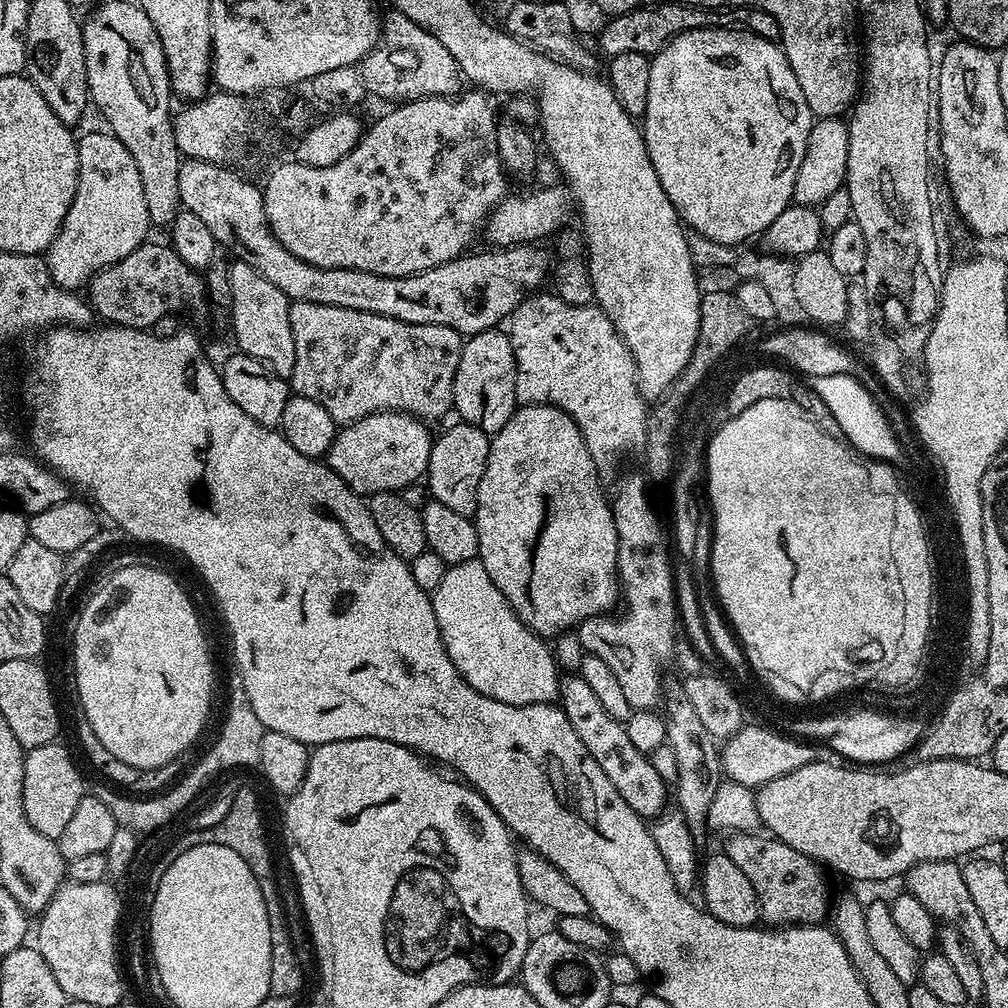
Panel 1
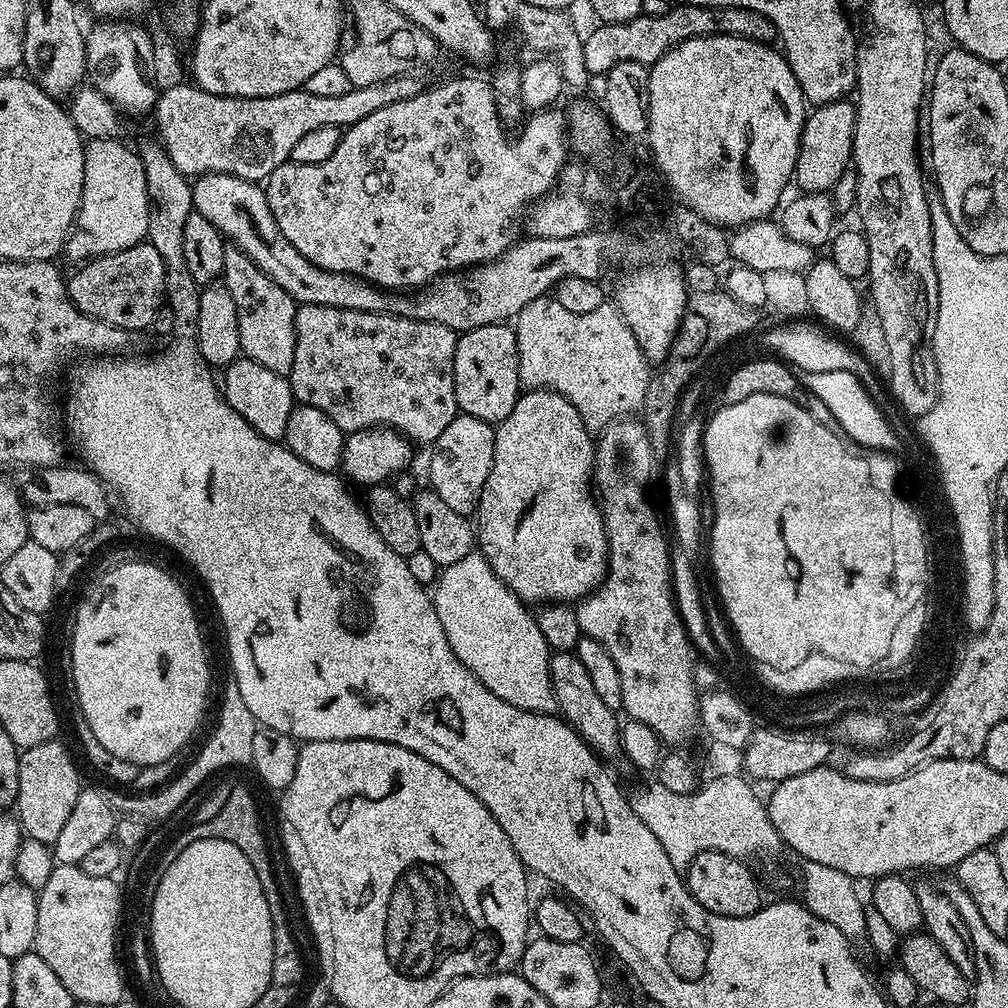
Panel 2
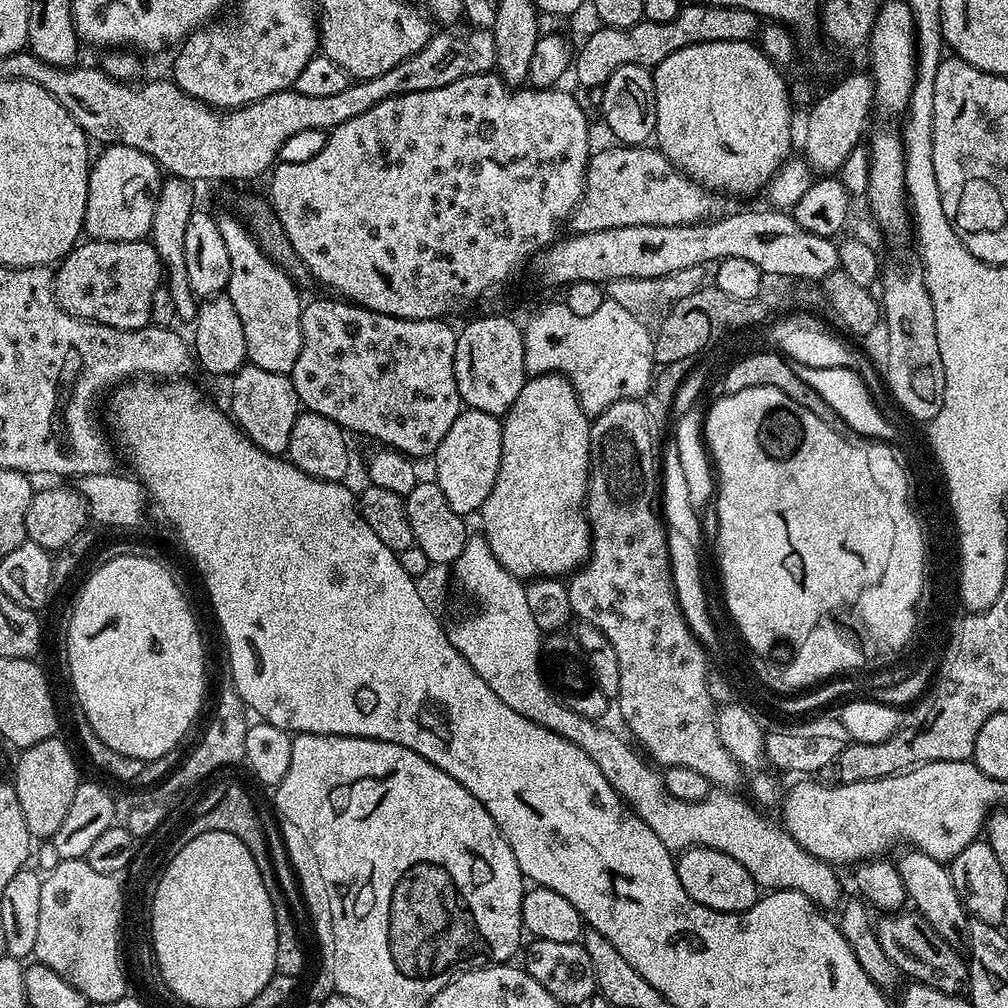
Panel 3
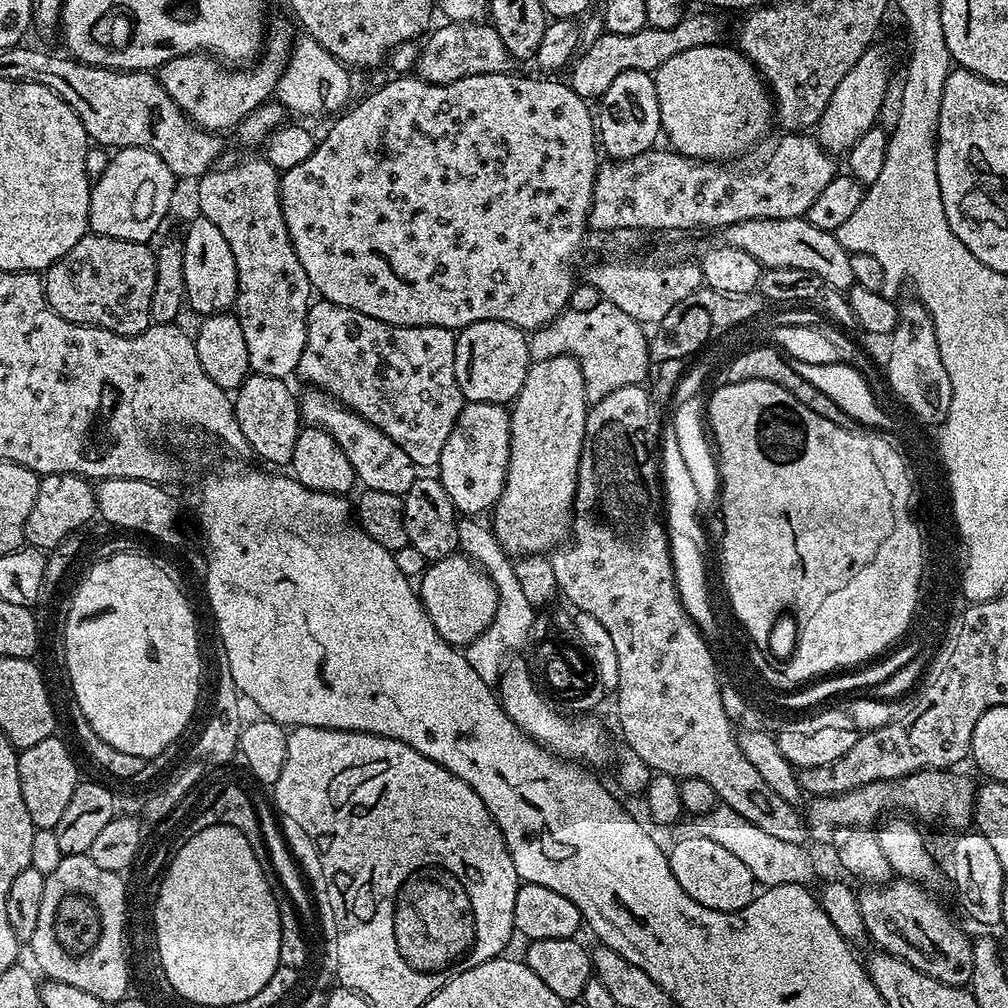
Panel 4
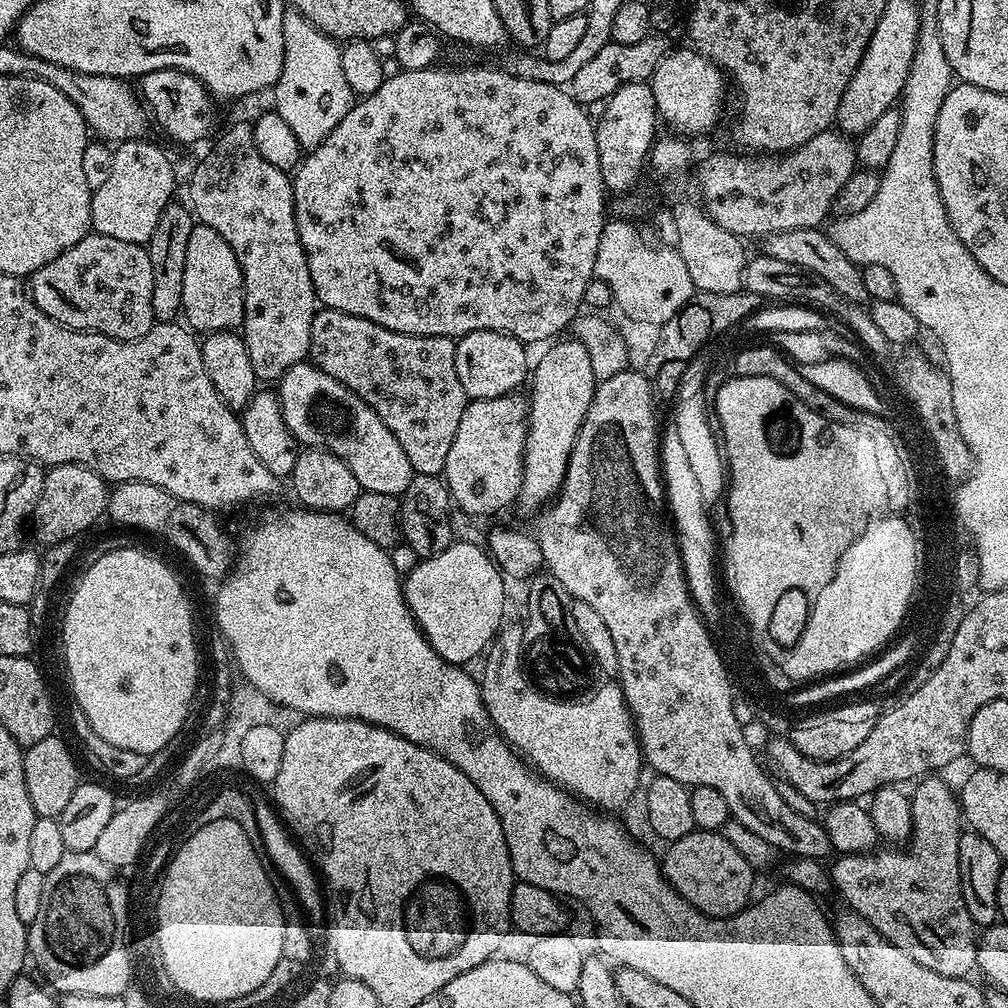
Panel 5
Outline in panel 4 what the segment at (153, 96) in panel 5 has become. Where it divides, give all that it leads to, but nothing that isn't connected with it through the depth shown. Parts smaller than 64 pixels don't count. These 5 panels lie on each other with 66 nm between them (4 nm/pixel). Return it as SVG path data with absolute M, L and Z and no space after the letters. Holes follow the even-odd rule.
M276 20L267 25L264 47L251 66L225 66L221 61L203 53L191 52L170 58L158 70L160 85L174 98L192 123L213 134L224 134L227 128L235 129L258 106L262 106L275 93L294 47L293 25Z

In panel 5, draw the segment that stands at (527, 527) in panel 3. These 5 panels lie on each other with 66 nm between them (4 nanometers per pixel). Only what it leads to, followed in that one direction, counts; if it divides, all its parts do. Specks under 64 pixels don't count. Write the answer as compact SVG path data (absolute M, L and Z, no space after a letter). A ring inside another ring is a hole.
M557 339L551 345L553 348L537 364L535 361L530 372L532 396L527 397L528 433L524 443L524 473L518 495L519 503L524 503L528 508L539 509L547 505L559 492L578 430L596 393L598 381L594 366L590 366L590 350L586 350L580 340L564 339Z

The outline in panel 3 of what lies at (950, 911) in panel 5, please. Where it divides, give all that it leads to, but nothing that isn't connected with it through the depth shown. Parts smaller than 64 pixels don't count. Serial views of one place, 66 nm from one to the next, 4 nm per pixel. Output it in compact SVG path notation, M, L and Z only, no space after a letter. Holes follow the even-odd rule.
M901 910L879 918L881 920L877 919L874 924L877 940L886 957L900 971L901 977L934 990L942 990L942 994L964 996L967 993L968 960L960 957L961 949L946 942L946 938L942 938L924 916L915 910Z

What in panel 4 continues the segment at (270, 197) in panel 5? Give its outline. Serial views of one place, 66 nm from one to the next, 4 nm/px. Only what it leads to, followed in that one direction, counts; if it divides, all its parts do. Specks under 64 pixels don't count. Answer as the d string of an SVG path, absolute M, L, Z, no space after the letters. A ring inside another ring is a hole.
M262 156L221 166L209 169L197 181L199 213L222 230L234 254L234 266L238 270L234 315L241 323L243 337L246 338L251 371L258 376L284 380L295 373L298 358L302 358L302 346L306 346L308 309L313 303L314 293L310 278L306 278L306 270L302 270L302 262L298 262L298 254L286 230L280 202L280 174Z

